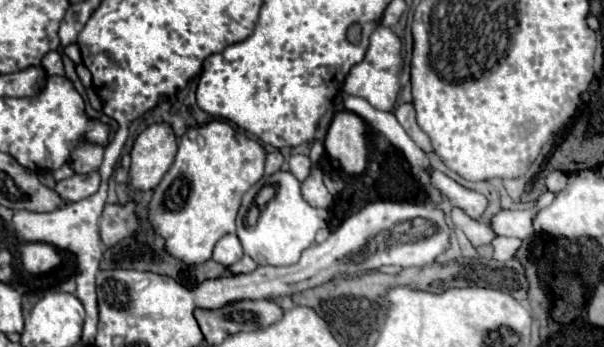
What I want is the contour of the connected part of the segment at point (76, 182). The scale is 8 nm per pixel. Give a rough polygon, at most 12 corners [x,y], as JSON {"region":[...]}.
{"region":[[99,172],[73,174],[57,182],[55,192],[65,202],[97,192]]}

